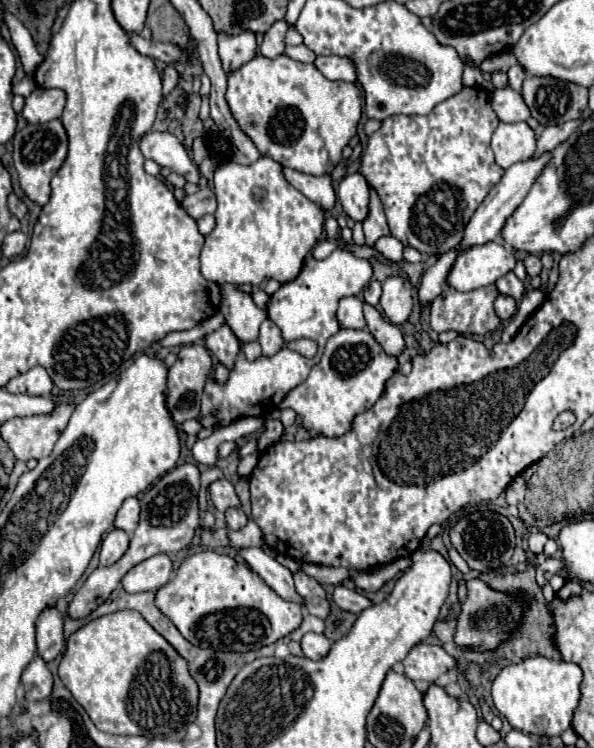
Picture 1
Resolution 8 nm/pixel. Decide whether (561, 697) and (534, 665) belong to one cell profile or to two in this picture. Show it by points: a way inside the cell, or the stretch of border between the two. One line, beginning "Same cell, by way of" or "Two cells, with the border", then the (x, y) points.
Same cell, by way of (546, 682)

